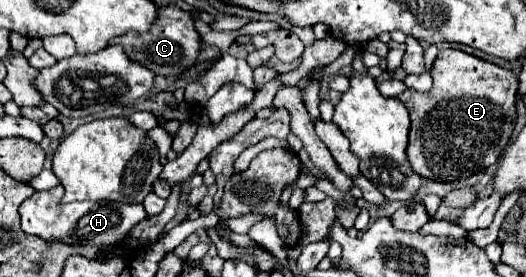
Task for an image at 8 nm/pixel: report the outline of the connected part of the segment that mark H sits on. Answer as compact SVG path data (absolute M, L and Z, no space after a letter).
M63 186L51 190L35 192L19 206L21 228L27 234L41 236L47 242L65 242L65 244L91 244L91 246L115 246L135 228L143 218L147 218L143 204L127 202L61 202Z

